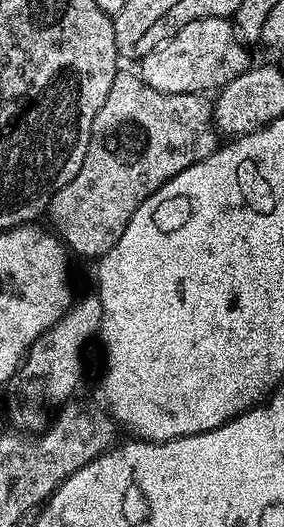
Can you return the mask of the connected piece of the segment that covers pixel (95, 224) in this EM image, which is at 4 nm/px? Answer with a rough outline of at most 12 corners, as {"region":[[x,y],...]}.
{"region":[[108,88],[49,225],[101,258],[152,192],[212,156],[205,93]]}

